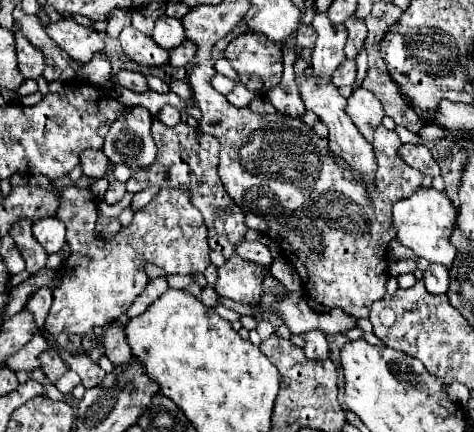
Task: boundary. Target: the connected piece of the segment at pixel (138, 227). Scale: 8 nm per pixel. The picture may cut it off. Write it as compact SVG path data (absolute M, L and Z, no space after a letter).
M30 176L28 184L56 192L58 210L54 216L66 224L66 240L72 250L62 264L62 280L54 288L54 302L44 326L48 332L48 348L38 356L48 380L58 380L68 372L56 336L60 332L88 334L96 326L112 324L144 290L148 282L144 274L146 262L162 268L167 275L198 274L210 266L210 246L206 242L202 214L192 206L190 194L182 188L162 188L150 204L134 214L128 228L122 228L112 240L100 240L94 236L96 200L90 190L80 190L76 186L56 188L46 176Z

